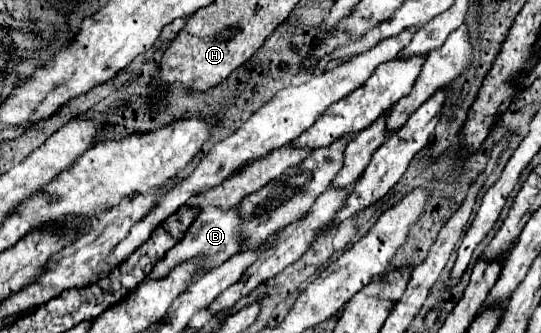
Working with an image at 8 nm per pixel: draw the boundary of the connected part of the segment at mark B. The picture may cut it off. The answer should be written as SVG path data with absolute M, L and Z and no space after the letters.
M236 206L230 208L230 210L220 210L220 208L204 208L196 220L190 224L190 228L186 230L184 238L166 252L166 256L152 268L152 272L148 274L146 280L160 280L160 276L168 276L172 272L172 268L176 268L178 264L184 264L192 258L198 258L200 260L200 272L208 272L220 264L224 264L230 256L234 256L238 252L238 246L240 246L240 228L244 226L244 220L240 220L240 214L236 212Z

